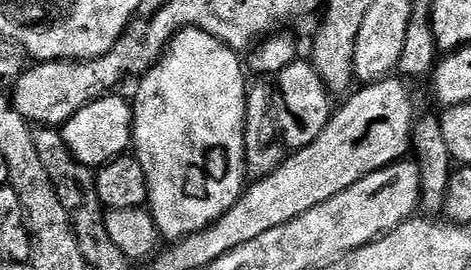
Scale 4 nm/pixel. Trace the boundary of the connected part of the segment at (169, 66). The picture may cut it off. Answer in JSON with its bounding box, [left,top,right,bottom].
[131,26,247,240]

